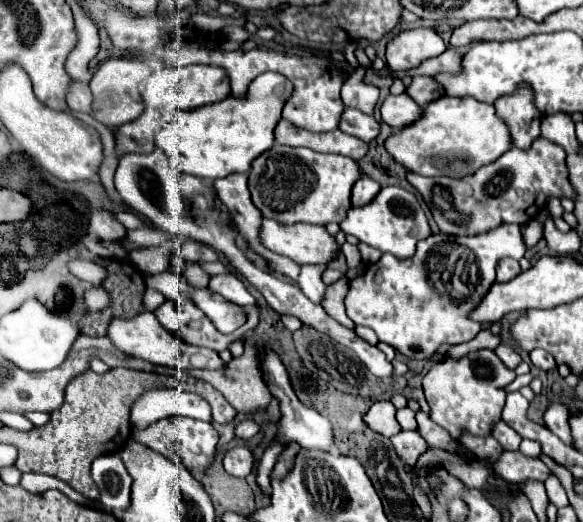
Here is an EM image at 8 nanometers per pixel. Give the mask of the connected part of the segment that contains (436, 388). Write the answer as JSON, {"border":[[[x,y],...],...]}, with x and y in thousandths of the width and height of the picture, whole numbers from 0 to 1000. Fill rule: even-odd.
{"border":[[[844,670],[806,674],[786,690],[765,686],[755,697],[741,701],[724,728],[727,759],[738,778],[738,801],[762,820],[775,843],[789,843],[792,828],[813,835],[844,835],[844,820],[861,805],[864,782],[864,739],[885,724]]]}

